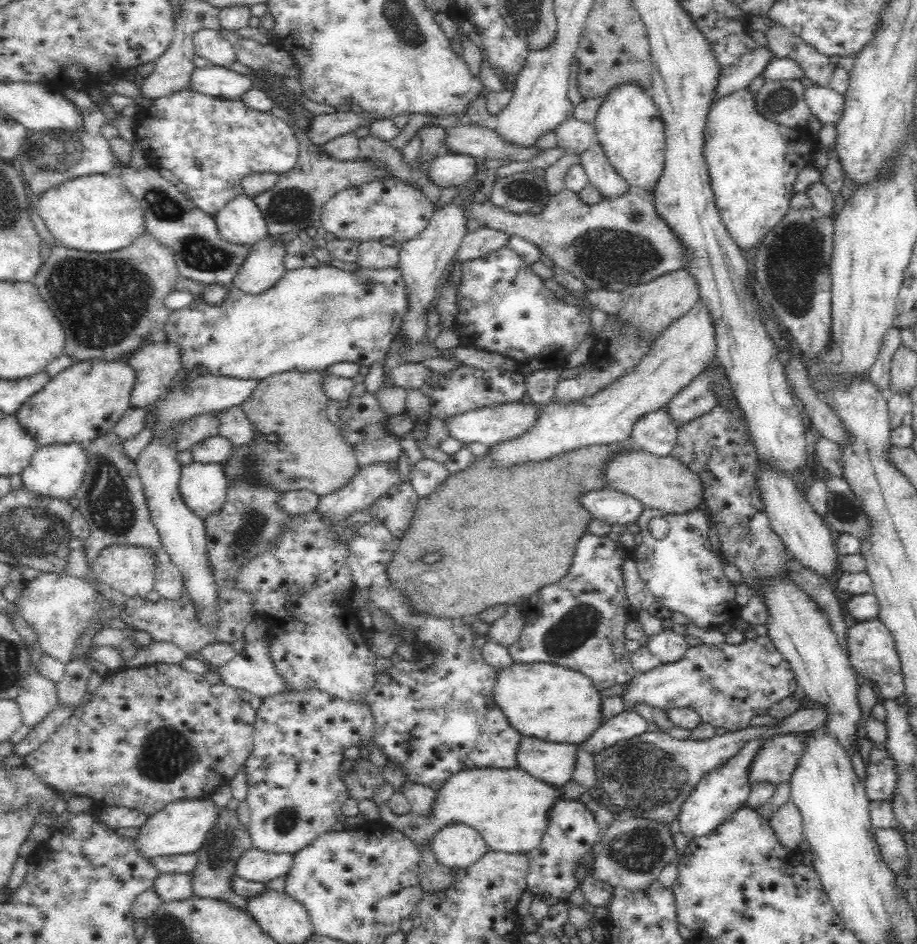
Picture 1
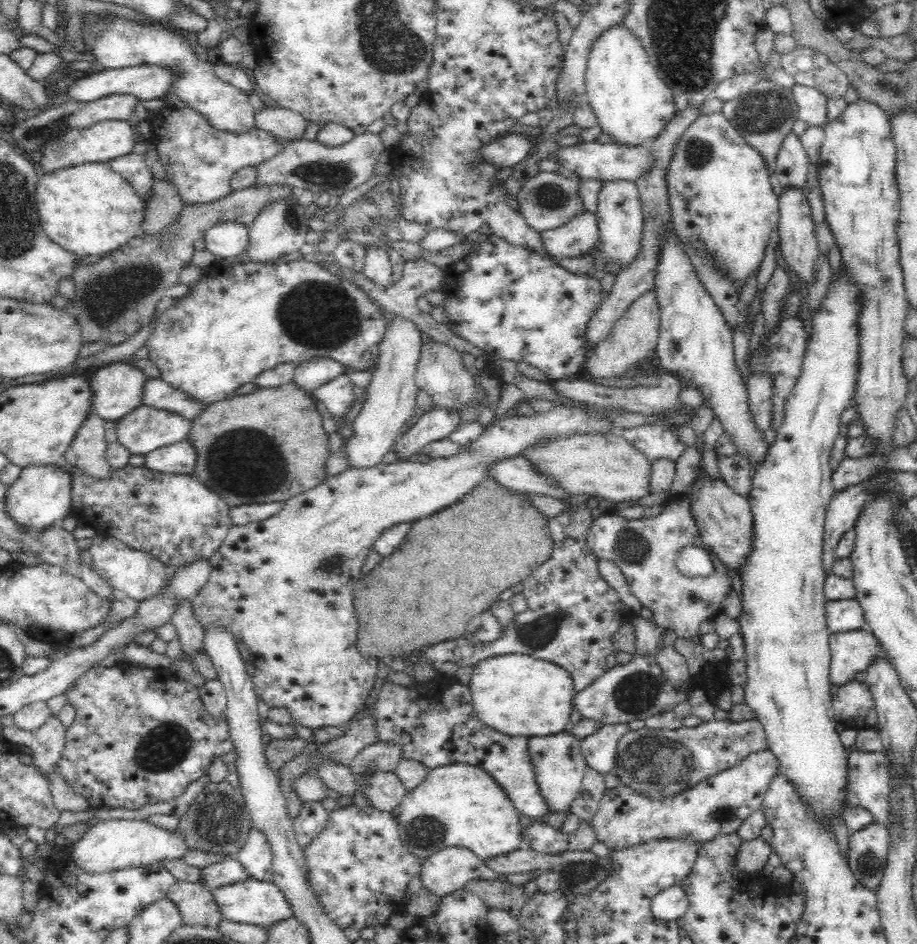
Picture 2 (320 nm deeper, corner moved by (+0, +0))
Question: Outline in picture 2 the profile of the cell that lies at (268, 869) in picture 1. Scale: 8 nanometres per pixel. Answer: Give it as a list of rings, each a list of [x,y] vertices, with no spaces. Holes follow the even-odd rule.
[[[226,857],[222,862],[212,864],[201,869],[200,883],[209,891],[226,884],[234,884],[234,881],[246,880],[250,875],[239,864],[236,858]]]

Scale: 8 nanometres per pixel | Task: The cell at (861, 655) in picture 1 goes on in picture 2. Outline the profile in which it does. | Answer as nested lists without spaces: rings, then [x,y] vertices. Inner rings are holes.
[[[870,628],[832,633],[830,638],[830,684],[840,686],[854,680],[858,672],[868,668],[870,662],[881,656],[888,658]]]

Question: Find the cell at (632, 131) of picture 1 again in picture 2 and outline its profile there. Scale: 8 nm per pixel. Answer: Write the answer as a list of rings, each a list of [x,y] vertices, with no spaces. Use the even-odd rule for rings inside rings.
[[[623,23],[614,24],[608,30],[604,30],[592,44],[585,72],[585,89],[588,95],[586,102],[590,103],[596,113],[598,125],[602,127],[603,132],[614,136],[616,143],[628,146],[649,144],[649,141],[657,137],[678,112],[674,108],[672,91],[658,76],[640,39]]]

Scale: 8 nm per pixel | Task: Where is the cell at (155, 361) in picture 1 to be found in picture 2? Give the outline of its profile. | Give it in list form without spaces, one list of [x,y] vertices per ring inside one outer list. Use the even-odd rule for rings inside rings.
[[[108,363],[96,367],[89,372],[89,384],[92,392],[90,408],[96,414],[107,421],[115,421],[124,414],[132,412],[134,408],[142,403],[143,387],[147,377],[134,364],[130,363]]]

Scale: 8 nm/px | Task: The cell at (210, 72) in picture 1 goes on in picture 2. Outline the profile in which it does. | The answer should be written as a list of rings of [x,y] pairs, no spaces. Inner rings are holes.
[[[140,65],[126,68],[102,69],[73,80],[67,87],[65,96],[76,102],[95,101],[111,94],[134,95],[140,101],[164,98],[168,86],[176,80],[176,71],[158,65]]]

